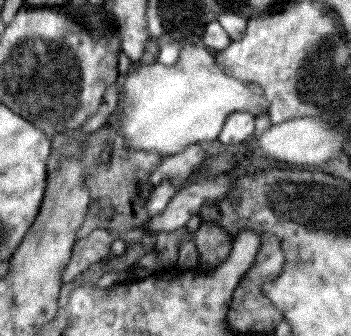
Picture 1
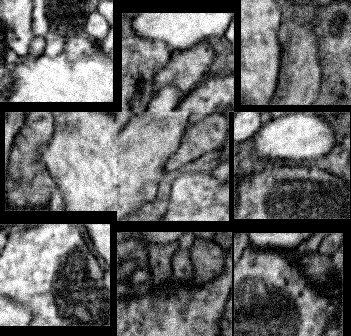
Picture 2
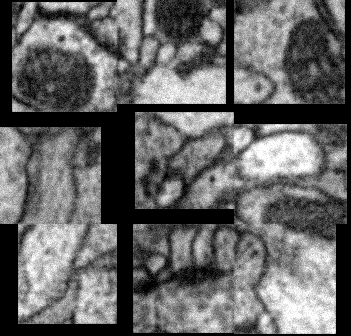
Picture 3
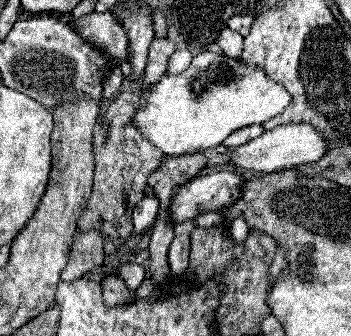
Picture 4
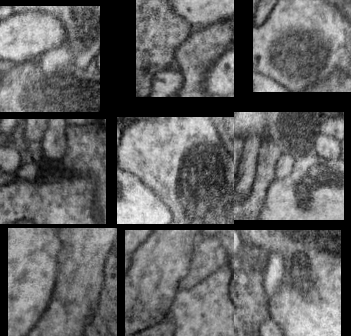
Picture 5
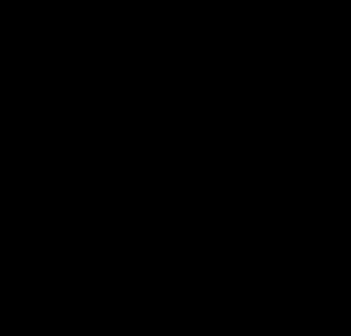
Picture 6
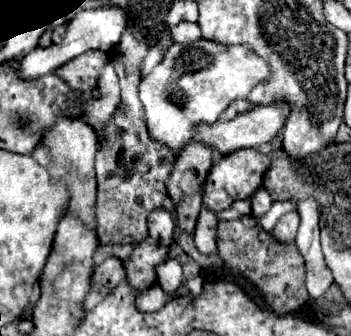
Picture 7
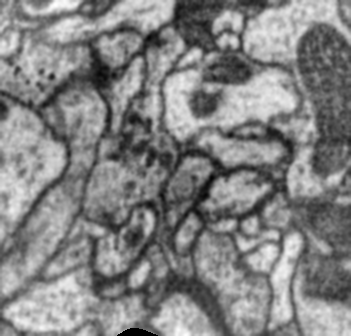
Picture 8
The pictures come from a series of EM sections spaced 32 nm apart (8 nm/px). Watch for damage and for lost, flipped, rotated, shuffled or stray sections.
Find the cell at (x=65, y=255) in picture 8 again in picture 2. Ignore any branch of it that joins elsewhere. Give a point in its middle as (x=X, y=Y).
(x=208, y=136)

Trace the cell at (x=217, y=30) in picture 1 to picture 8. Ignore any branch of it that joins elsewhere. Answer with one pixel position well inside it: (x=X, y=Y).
(x=228, y=42)

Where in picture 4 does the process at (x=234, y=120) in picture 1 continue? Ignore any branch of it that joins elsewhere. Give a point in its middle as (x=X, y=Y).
(x=241, y=137)

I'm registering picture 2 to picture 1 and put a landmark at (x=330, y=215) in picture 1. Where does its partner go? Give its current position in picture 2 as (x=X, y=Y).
(x=320, y=213)

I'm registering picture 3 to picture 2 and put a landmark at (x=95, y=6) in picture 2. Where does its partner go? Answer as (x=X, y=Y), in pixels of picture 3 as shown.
(x=207, y=11)

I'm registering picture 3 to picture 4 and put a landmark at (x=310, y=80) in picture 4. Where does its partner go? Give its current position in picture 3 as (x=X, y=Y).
(x=298, y=72)

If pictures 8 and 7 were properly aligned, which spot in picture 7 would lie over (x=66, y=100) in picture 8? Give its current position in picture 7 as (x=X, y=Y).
(x=51, y=135)

